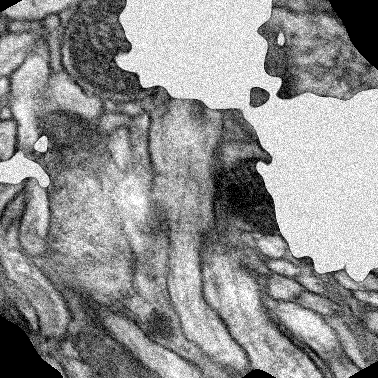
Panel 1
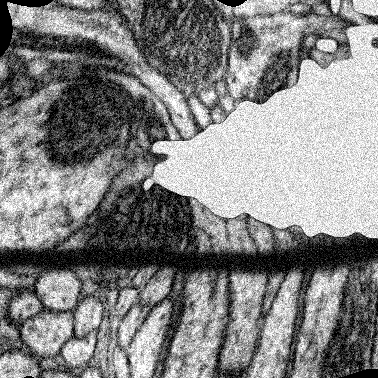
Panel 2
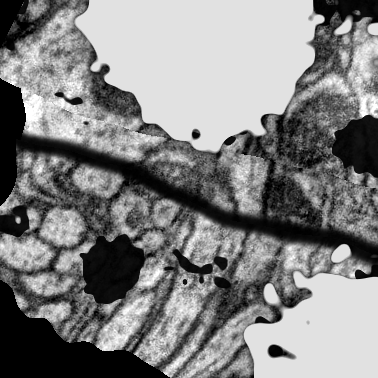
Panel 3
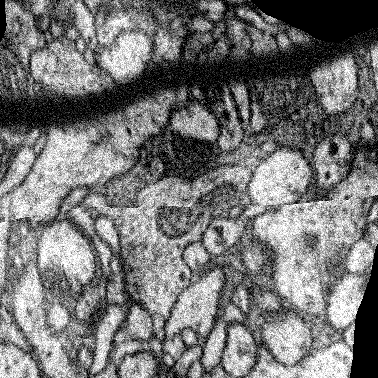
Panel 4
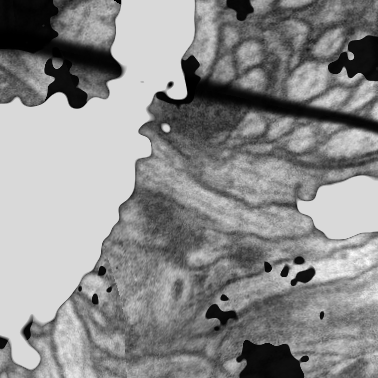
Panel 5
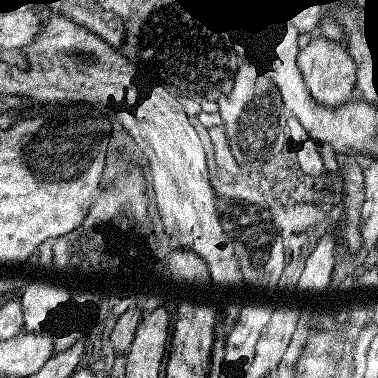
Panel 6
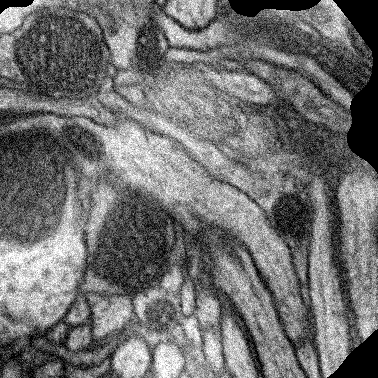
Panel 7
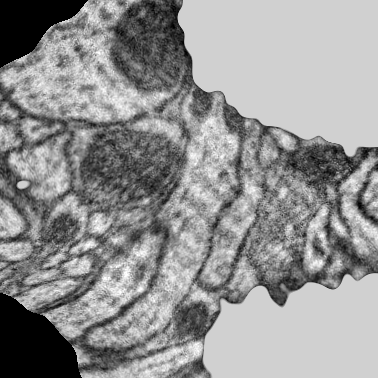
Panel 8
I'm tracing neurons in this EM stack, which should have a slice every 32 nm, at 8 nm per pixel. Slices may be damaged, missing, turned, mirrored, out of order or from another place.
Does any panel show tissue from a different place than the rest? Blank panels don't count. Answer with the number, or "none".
4

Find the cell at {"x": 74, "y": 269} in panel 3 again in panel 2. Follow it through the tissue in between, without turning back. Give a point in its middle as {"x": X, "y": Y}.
{"x": 91, "y": 312}

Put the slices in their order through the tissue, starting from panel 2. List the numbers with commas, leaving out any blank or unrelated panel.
2, 7, 8, 1, 5, 6, 3

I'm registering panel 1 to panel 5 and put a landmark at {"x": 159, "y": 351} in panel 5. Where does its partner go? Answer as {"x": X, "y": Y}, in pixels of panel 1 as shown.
{"x": 52, "y": 281}

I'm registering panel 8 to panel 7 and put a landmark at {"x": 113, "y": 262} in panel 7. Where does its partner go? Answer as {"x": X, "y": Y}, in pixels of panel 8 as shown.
{"x": 120, "y": 152}

